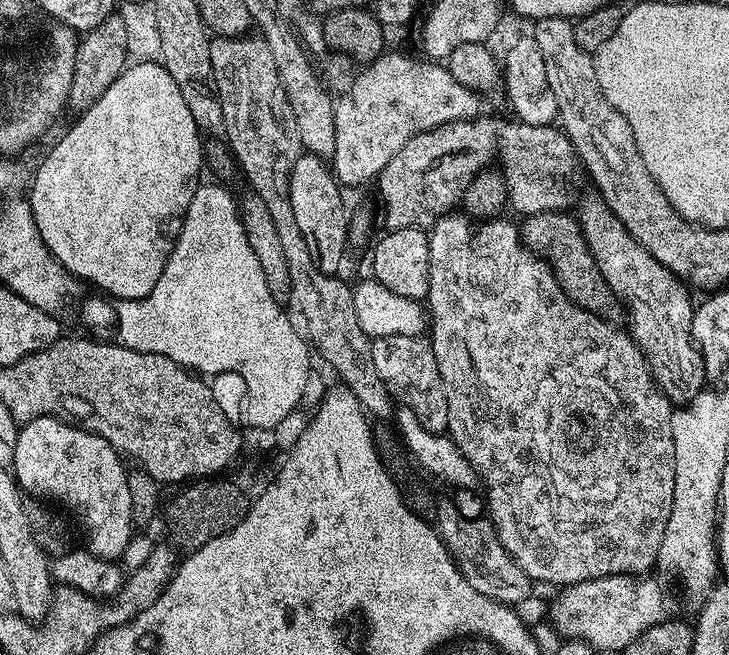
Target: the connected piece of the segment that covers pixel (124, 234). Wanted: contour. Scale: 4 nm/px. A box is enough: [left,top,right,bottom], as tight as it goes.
[26,61,206,301]

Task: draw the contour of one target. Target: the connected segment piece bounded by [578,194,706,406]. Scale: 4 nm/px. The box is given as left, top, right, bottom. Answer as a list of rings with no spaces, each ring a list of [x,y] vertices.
[[[592,194],[582,204],[578,211],[580,228],[610,290],[624,303],[627,331],[648,359],[652,376],[673,405],[683,406],[695,400],[701,395],[700,386],[705,384],[706,377],[704,359],[692,339],[694,300],[688,297],[689,289],[630,235],[599,195]]]

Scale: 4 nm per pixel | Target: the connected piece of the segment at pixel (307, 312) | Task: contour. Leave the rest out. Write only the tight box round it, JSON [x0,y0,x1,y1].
[210,35,394,421]

